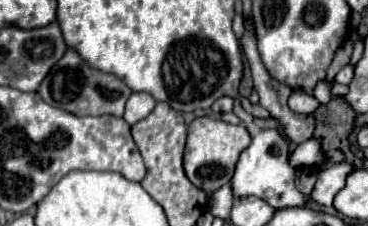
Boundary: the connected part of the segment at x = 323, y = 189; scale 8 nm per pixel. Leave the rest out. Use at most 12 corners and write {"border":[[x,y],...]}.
{"border":[[346,161],[320,171],[312,197],[330,207],[346,185],[352,165]]}

